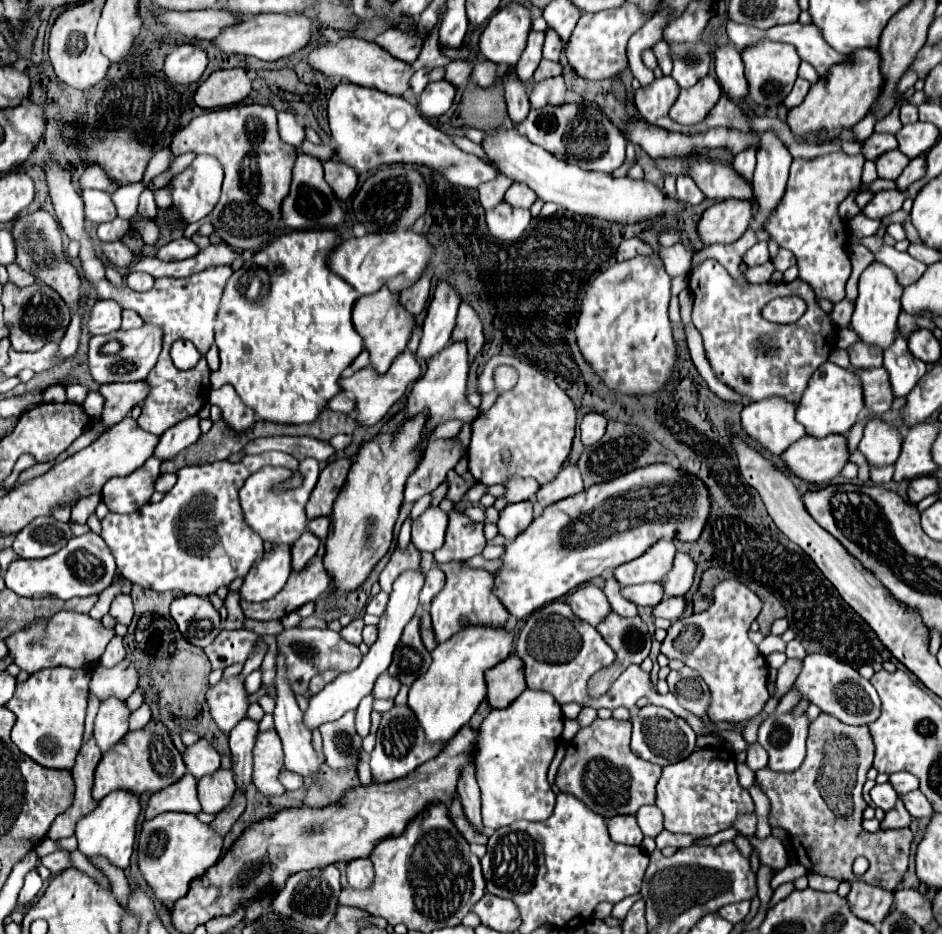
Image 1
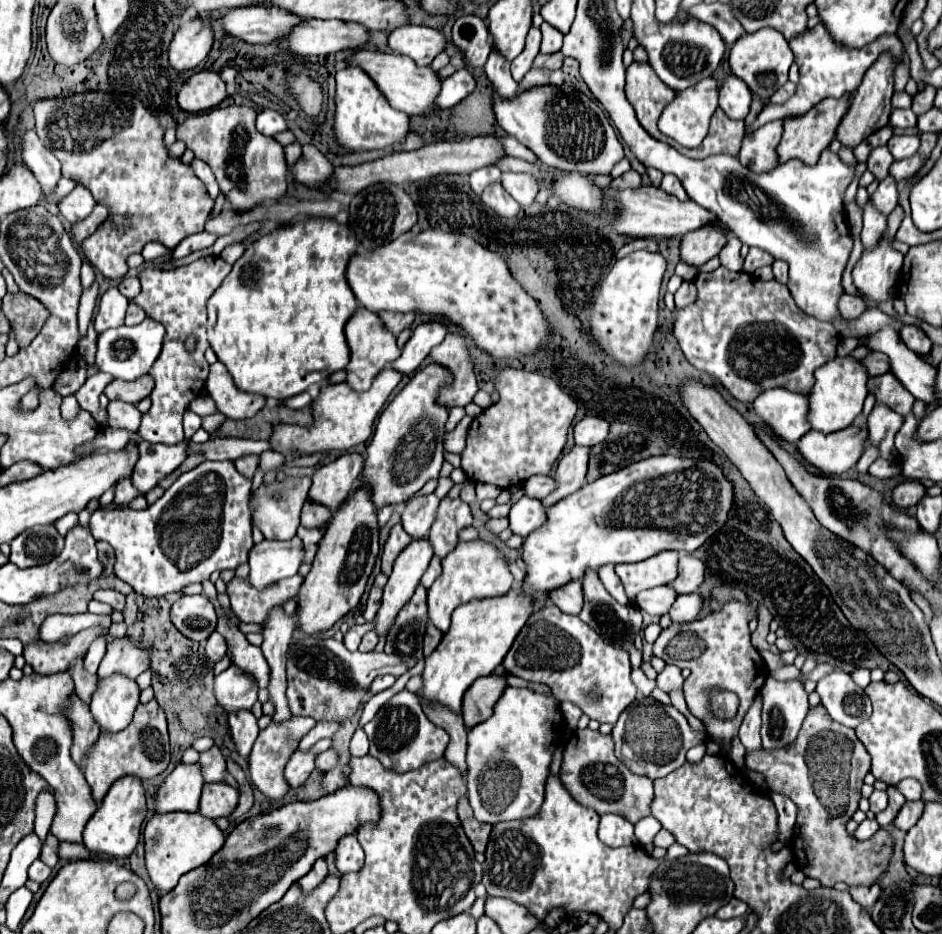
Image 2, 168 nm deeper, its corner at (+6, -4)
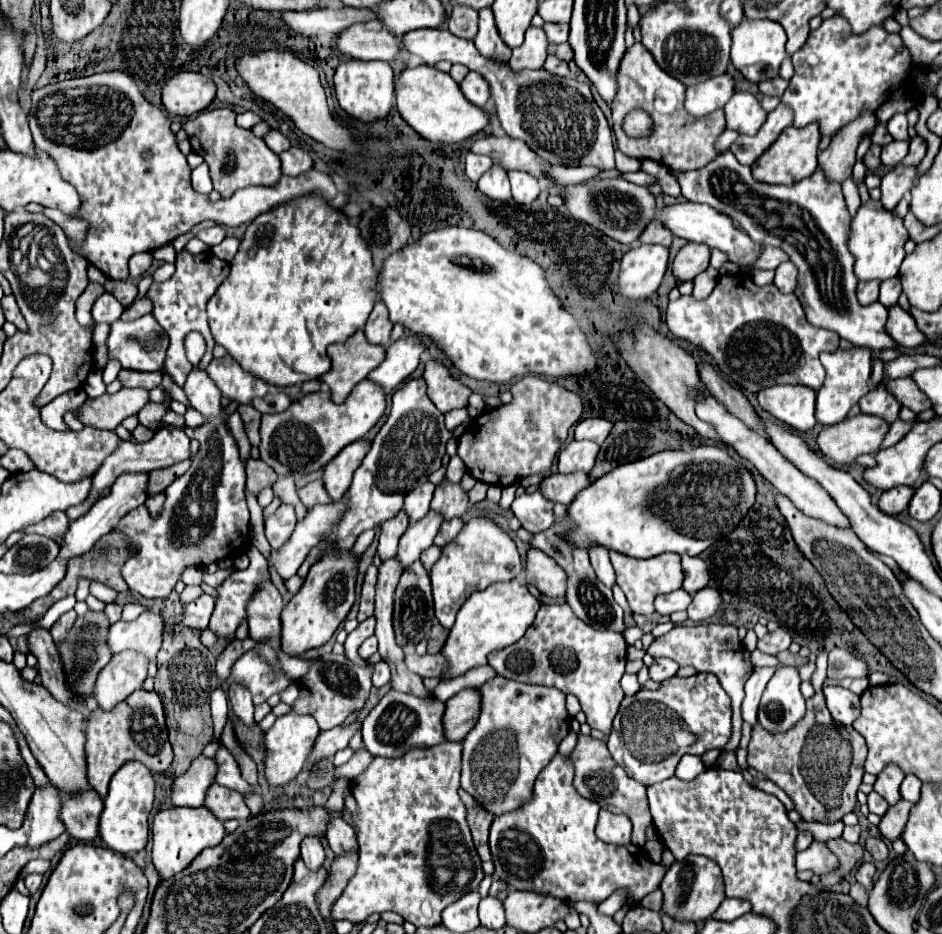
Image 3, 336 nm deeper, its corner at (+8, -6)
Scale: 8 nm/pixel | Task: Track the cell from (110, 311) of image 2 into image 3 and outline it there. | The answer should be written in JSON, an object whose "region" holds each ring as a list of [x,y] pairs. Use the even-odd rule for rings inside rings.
{"region":[[[104,292],[92,306],[92,318],[96,324],[112,324],[116,320],[120,320],[124,312],[124,306],[110,294],[110,292]]]}

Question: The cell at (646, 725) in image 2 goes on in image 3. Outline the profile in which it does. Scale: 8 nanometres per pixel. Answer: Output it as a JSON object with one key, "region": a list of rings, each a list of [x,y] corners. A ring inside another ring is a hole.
{"region":[[[694,674],[690,678],[672,678],[662,682],[660,690],[646,690],[642,688],[634,696],[626,696],[616,718],[612,734],[608,736],[608,750],[612,758],[626,770],[626,774],[644,786],[652,786],[656,782],[662,782],[670,776],[674,776],[676,764],[684,754],[704,754],[710,748],[724,746],[730,738],[730,720],[732,720],[732,708],[730,698],[720,686],[718,678],[714,674]]]}

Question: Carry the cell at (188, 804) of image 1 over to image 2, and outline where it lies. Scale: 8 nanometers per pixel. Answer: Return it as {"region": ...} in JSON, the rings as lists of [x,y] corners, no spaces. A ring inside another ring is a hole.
{"region":[[[178,764],[156,794],[156,812],[198,812],[202,786],[200,764]]]}

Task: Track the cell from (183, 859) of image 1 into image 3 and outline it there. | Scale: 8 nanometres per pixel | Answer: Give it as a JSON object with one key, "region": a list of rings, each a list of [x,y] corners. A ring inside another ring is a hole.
{"region":[[[204,806],[200,808],[168,808],[168,810],[160,810],[154,816],[152,822],[152,864],[158,870],[162,880],[170,880],[176,872],[182,872],[184,868],[190,866],[190,862],[204,850],[204,848],[212,848],[218,842],[222,842],[224,838],[224,826],[220,820],[216,820]]]}

